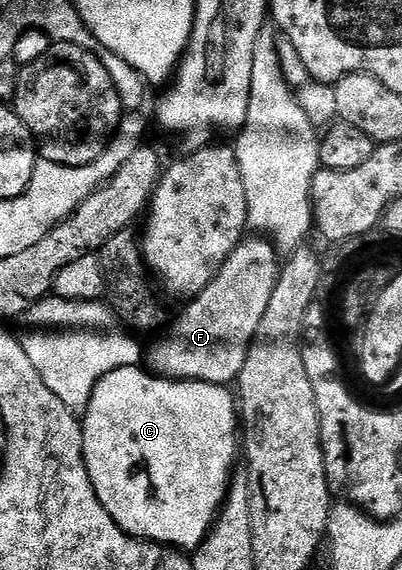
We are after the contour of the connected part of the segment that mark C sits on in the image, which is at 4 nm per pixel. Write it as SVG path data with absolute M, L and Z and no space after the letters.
M144 367L120 368L111 370L95 386L91 394L91 402L85 408L81 420L81 433L83 434L83 458L87 466L87 474L95 486L95 494L99 502L115 518L115 522L128 536L136 540L149 540L153 544L164 544L166 548L178 550L196 550L213 528L217 514L225 503L225 491L229 488L229 477L235 471L233 463L239 460L239 404L234 393L223 384L208 384L198 380L167 380Z

